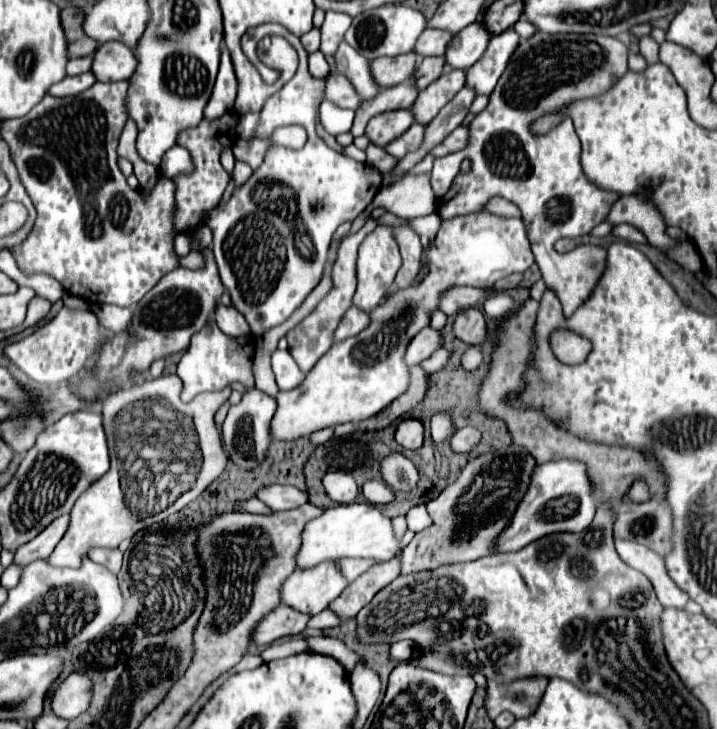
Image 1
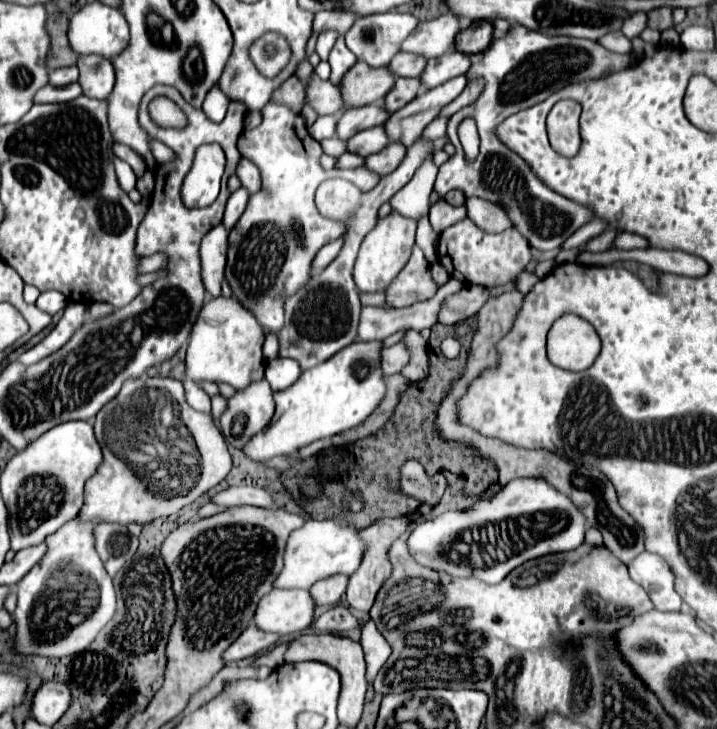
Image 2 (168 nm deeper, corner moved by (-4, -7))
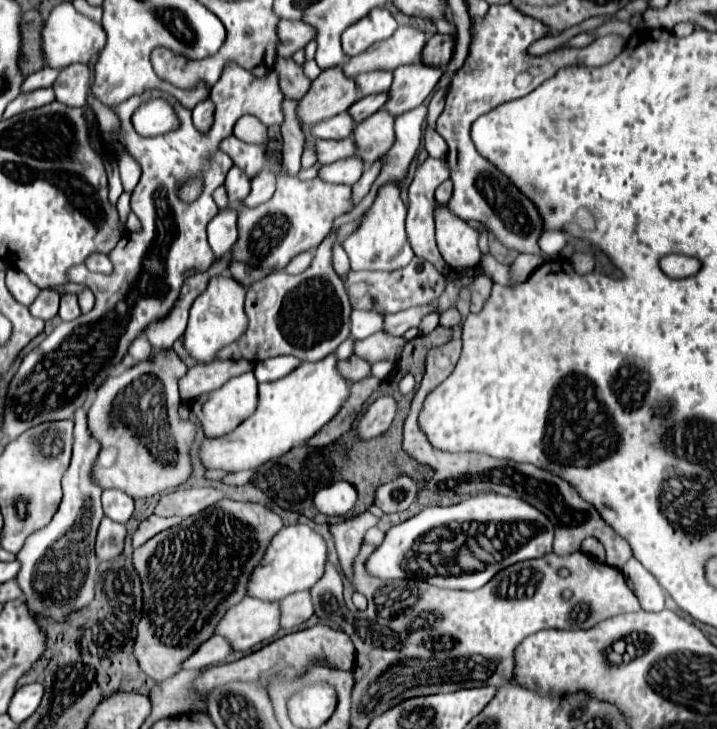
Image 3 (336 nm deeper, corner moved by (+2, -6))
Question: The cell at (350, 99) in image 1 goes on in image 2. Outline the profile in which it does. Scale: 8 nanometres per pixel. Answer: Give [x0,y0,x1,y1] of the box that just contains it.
[305,72,343,114]

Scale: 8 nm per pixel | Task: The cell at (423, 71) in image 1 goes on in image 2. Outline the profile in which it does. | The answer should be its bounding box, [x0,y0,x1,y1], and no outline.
[383,78,421,112]

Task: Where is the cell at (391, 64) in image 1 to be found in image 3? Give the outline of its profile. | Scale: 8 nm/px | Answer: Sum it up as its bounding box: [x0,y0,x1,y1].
[299,67,359,125]

